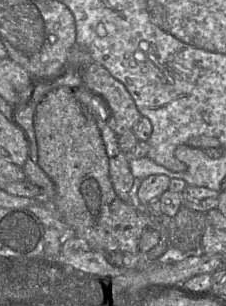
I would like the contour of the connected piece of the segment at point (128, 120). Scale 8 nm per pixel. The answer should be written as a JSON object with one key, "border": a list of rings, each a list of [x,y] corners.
{"border":[[[95,62],[86,67],[81,79],[88,92],[101,95],[108,101],[112,110],[110,127],[117,136],[131,131],[142,115],[126,87],[105,67]]]}

